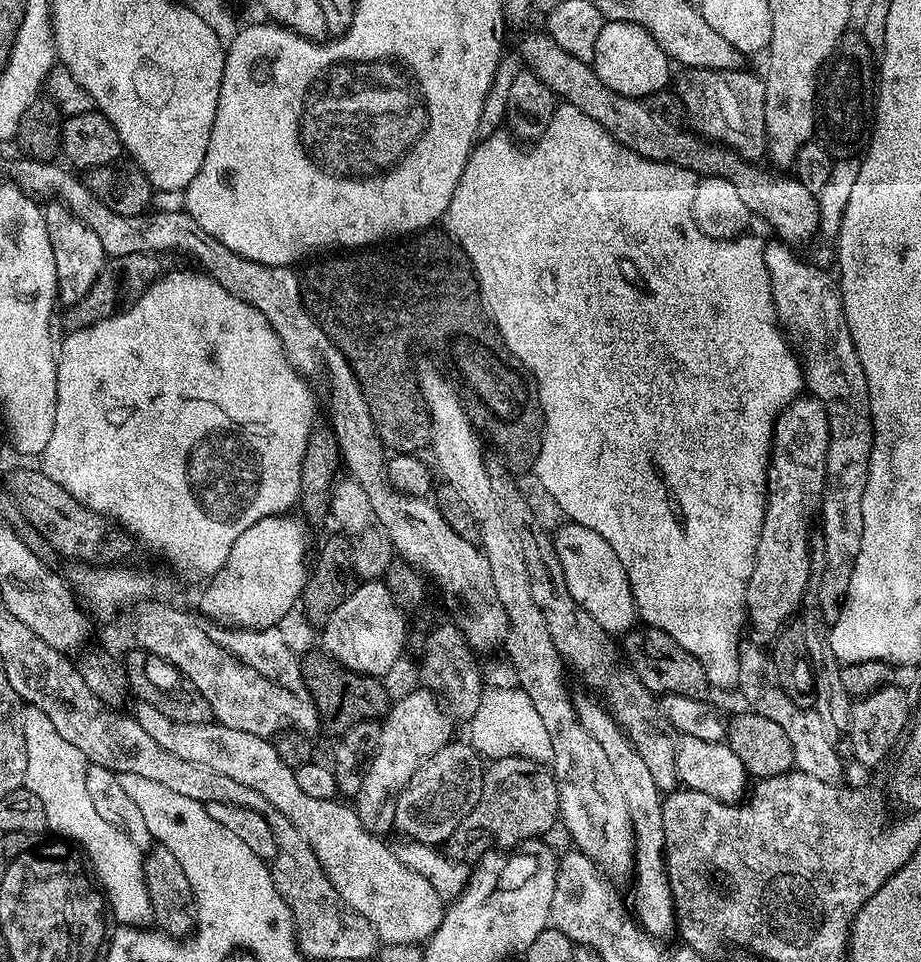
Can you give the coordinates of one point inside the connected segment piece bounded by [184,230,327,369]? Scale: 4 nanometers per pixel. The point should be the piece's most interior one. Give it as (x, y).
(274, 292)

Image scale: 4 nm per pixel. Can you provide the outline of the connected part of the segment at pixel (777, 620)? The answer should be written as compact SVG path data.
M797 398L780 413L772 433L772 459L768 461L768 506L754 570L745 589L746 616L764 636L775 637L780 627L806 600L810 570L808 499L824 491L828 453L828 415L815 398Z

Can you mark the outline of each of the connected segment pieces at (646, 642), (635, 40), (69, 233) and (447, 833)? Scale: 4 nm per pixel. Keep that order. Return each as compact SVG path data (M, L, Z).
M655 626L633 627L632 631L623 637L622 651L640 681L652 693L686 696L699 700L709 695L708 675L702 662L698 662L698 658L694 658L690 650L682 650L682 646L674 642L671 632L664 632Z
M621 20L605 22L598 34L598 42L594 42L594 58L590 63L605 86L623 96L643 98L669 87L668 56L662 46L654 42L652 35L637 24Z
M52 202L44 208L46 234L50 234L50 250L54 250L54 266L56 267L56 294L61 305L82 301L93 286L99 272L103 270L106 257L102 242L98 242L98 234L86 226L63 204Z
M450 742L414 770L414 778L406 782L394 810L394 828L404 838L417 844L443 845L458 830L462 818L474 810L482 794L485 761L471 743Z

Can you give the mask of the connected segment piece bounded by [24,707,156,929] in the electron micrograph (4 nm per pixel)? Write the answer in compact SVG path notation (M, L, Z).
M29 707L25 711L24 737L24 787L38 794L41 799L46 810L48 828L60 835L57 837L77 840L72 842L86 853L87 863L106 897L111 919L120 926L147 929L155 921L156 915L144 881L145 853L125 832L110 826L110 822L103 820L98 810L94 810L94 802L90 802L90 793L86 790L89 757L78 750L78 746L66 742L66 738L56 732L54 722L40 708Z

